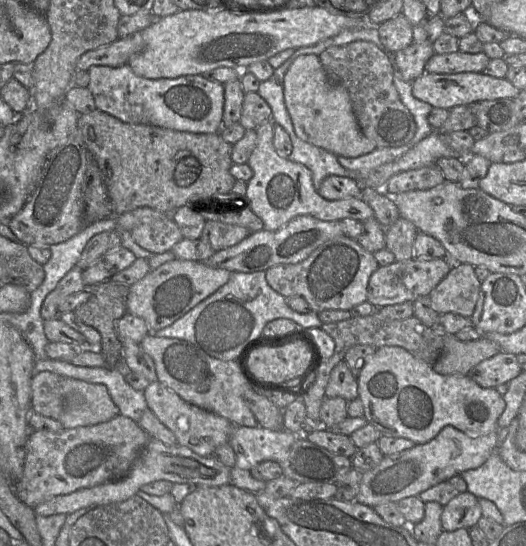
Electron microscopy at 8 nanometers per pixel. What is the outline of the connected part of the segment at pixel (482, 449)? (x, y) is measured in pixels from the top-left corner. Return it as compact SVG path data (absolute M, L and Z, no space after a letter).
M445 426L436 437L402 452L384 456L382 461L373 469L362 473L356 501L375 507L383 503L398 501L418 496L427 489L462 472L481 466L498 447L498 434L470 437L462 431Z

